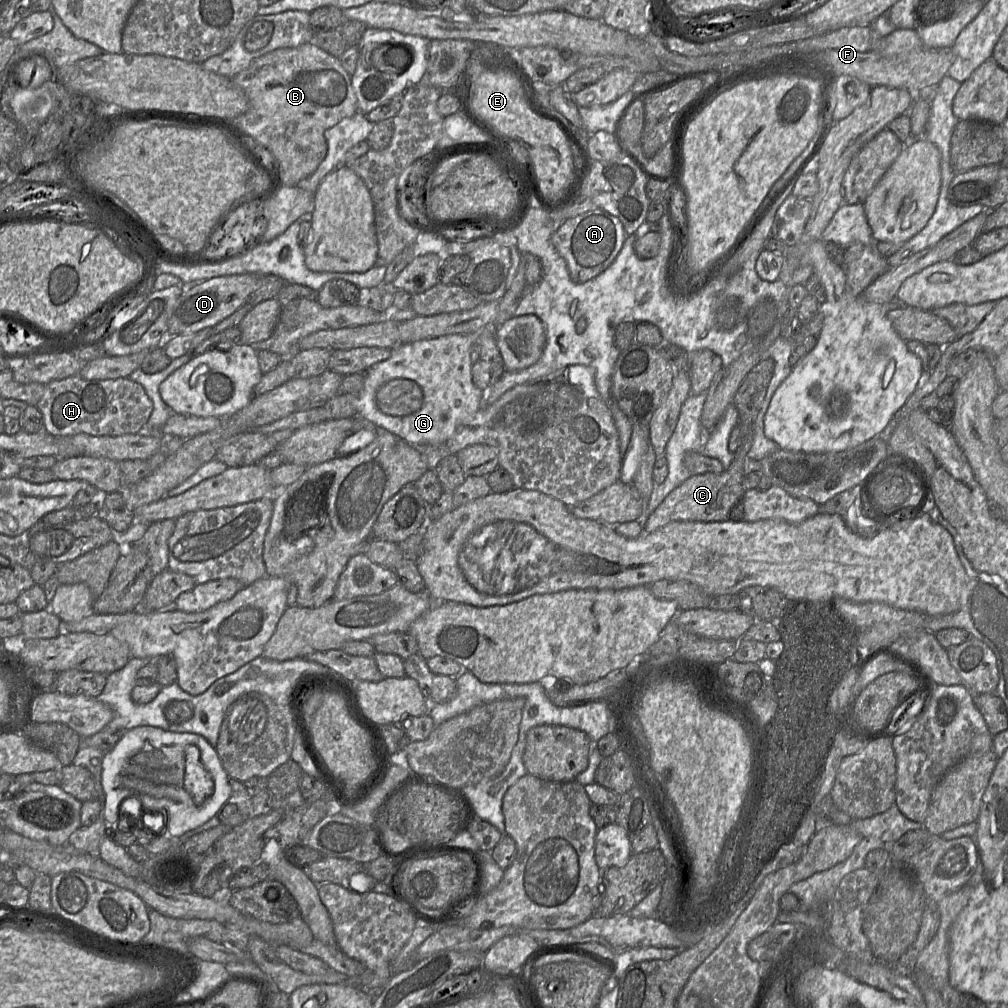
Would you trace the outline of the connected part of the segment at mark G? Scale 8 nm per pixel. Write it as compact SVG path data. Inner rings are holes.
M451 334L402 343L392 348L391 356L364 372L364 387L357 403L357 417L402 438L413 446L439 446L452 438L460 425L482 407L484 391L472 379L470 348L475 335Z

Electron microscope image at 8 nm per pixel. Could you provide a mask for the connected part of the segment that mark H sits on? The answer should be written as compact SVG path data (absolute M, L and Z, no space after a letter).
M79 375L49 382L36 407L42 413L44 430L53 436L136 434L145 427L153 411L144 388L129 377L86 380Z

